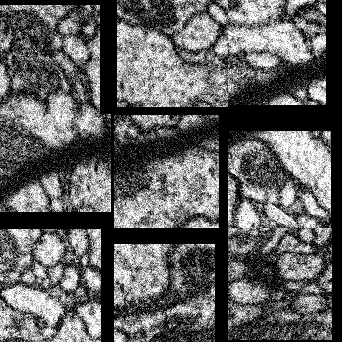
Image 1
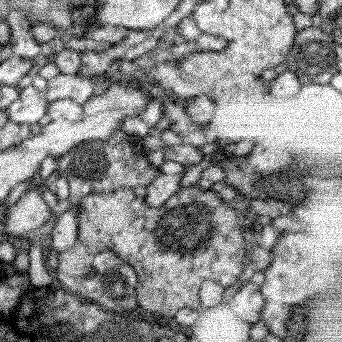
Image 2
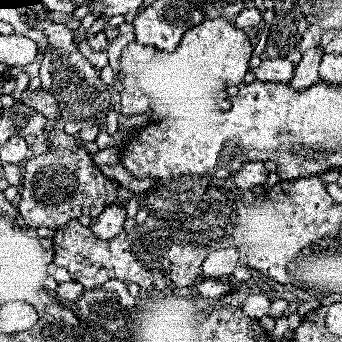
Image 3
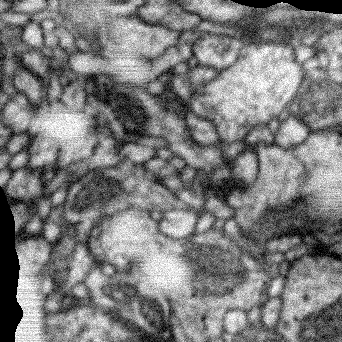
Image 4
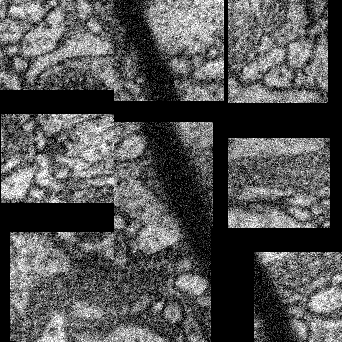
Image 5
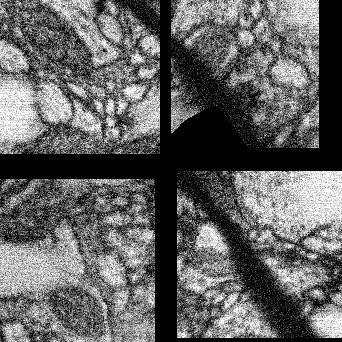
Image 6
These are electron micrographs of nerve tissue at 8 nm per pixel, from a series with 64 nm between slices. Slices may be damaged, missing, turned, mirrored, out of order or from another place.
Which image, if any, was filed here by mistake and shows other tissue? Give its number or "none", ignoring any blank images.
none

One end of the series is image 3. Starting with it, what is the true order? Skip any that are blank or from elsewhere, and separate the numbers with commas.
3, 6, 5, 4, 2, 1

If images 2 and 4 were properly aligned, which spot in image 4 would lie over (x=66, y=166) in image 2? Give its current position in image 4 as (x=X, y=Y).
(x=74, y=202)

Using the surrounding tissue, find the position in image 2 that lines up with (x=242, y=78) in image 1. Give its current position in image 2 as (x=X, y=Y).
(x=139, y=55)

